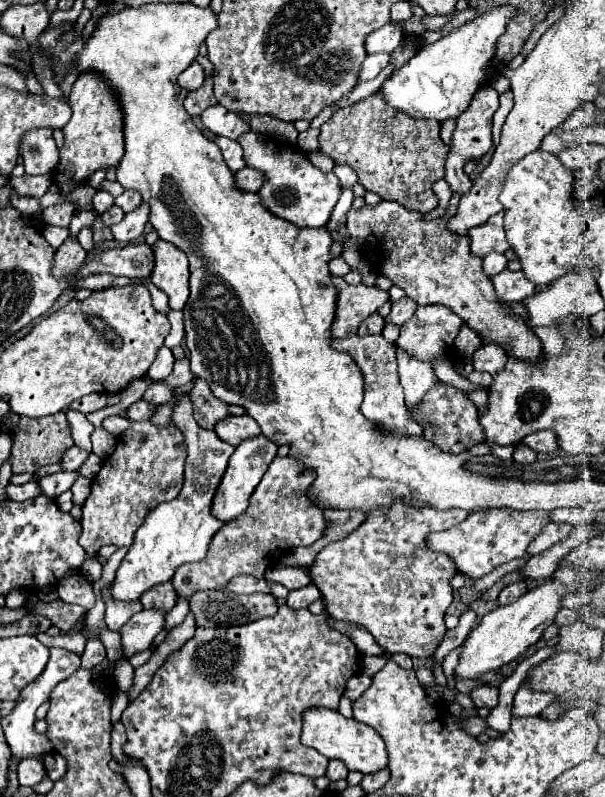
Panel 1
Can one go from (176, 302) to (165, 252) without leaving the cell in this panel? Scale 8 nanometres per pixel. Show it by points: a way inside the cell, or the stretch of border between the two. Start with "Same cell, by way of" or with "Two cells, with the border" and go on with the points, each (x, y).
Same cell, by way of (179, 297)

